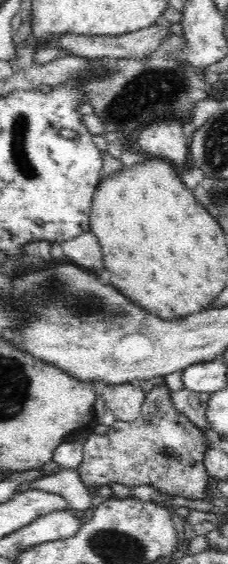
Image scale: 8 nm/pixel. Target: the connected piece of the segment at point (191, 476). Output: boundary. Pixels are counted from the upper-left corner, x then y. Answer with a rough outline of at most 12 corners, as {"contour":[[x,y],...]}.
{"contour":[[162,380],[91,431],[83,485],[201,499],[207,440]]}

